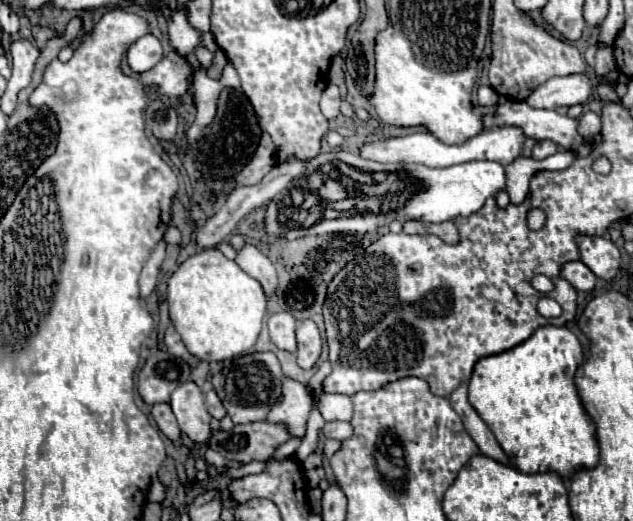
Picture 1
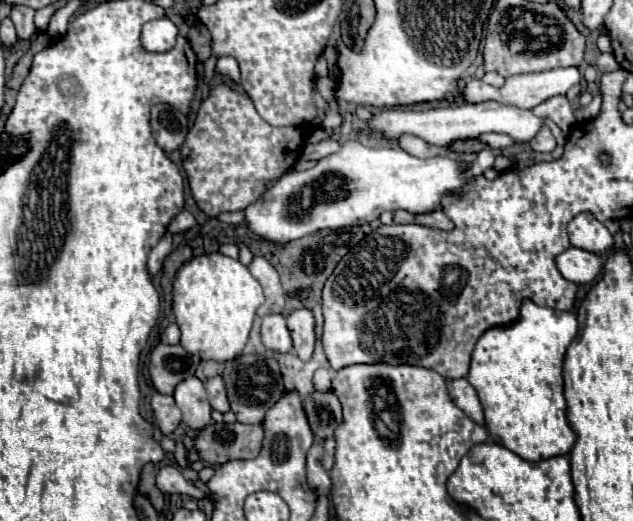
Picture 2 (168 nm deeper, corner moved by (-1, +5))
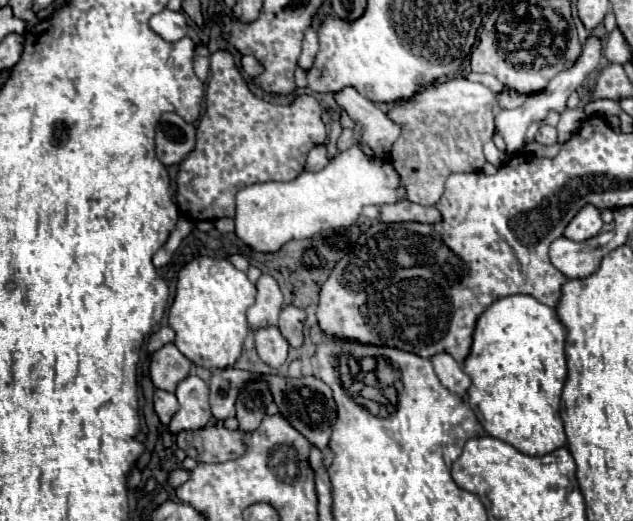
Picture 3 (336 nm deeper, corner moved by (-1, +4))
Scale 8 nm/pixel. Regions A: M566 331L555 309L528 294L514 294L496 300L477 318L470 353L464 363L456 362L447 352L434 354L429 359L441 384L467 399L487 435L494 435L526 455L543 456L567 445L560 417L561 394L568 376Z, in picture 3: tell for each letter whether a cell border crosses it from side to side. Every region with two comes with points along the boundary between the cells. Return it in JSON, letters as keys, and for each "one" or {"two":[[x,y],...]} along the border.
{"A":{"two":[[462,364],[462,369],[470,380],[466,397]]}}

